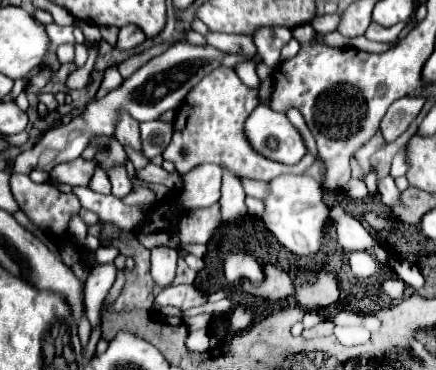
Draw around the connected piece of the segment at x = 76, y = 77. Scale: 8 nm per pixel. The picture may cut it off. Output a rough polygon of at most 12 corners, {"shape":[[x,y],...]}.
{"shape":[[85,46],[89,58],[68,76],[66,85],[70,90],[86,86],[98,49]]}

